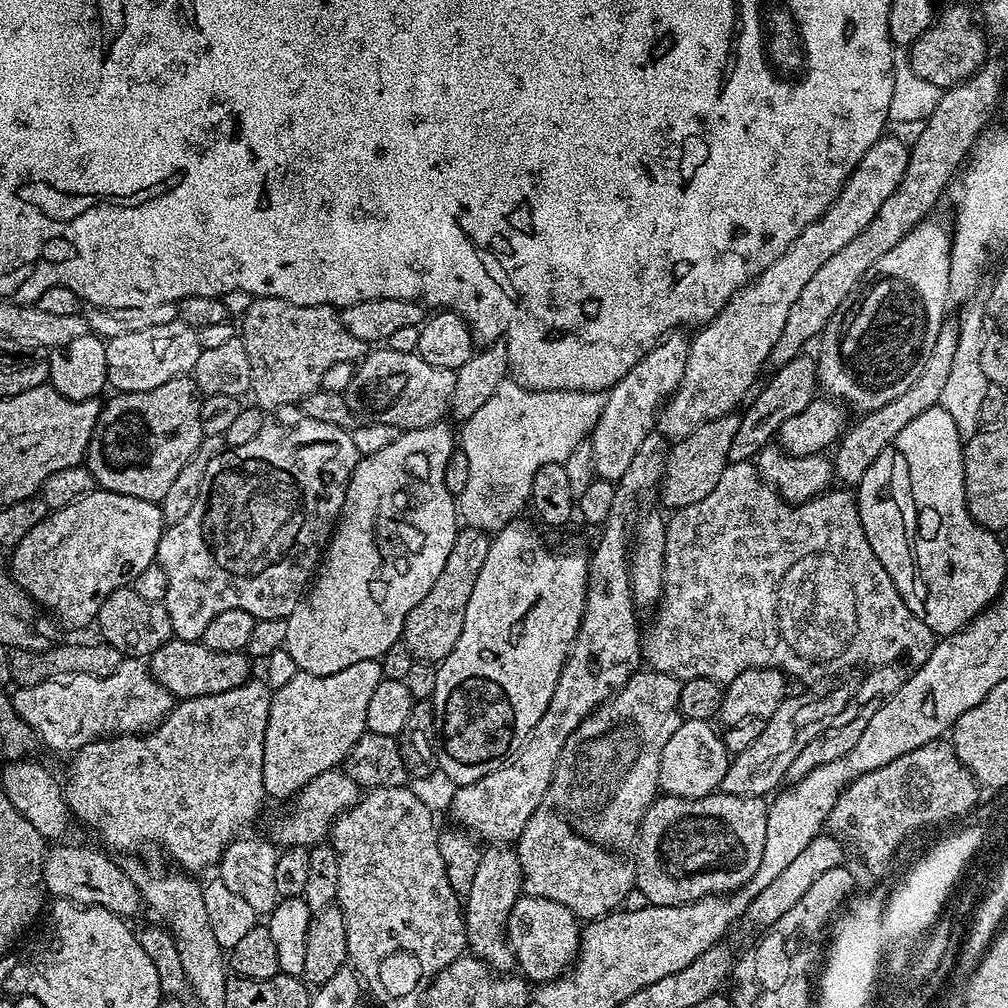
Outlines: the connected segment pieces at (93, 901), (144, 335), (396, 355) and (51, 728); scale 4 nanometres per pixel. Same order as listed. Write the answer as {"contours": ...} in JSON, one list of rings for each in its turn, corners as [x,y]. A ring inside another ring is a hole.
{"contours":[[[[64,843],[49,847],[44,858],[44,886],[49,897],[105,908],[115,916],[125,918],[132,918],[132,915],[142,908],[140,891],[136,888],[136,883],[128,877],[128,873],[119,863],[115,864],[108,857],[111,855],[107,851],[99,847],[83,848],[80,844]]],[[[179,318],[166,326],[150,326],[131,334],[118,334],[106,343],[106,374],[108,384],[116,392],[145,392],[163,386],[179,376],[189,375],[198,362],[200,333]]],[[[376,346],[355,365],[354,373],[346,393],[353,409],[368,411],[367,419],[371,422],[386,422],[405,432],[439,424],[449,411],[456,369],[430,366],[422,362],[415,352],[402,354],[399,350],[387,346]]],[[[140,658],[121,659],[118,670],[109,676],[67,672],[15,691],[11,697],[18,718],[31,726],[43,747],[67,754],[106,736],[147,732],[167,716],[174,703],[172,693],[153,678],[151,667]]]]}

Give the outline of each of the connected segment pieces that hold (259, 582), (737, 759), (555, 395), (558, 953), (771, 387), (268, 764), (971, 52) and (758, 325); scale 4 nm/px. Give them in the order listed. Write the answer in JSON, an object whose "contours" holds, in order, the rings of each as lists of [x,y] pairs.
{"contours":[[[[289,406],[277,408],[265,419],[262,430],[258,430],[256,438],[250,438],[250,442],[233,448],[225,447],[214,458],[210,458],[210,466],[206,466],[206,474],[202,478],[202,490],[198,490],[198,499],[194,501],[194,507],[187,512],[182,522],[174,522],[165,527],[162,538],[158,542],[155,563],[166,570],[166,598],[162,601],[166,614],[170,614],[170,626],[172,635],[177,640],[203,641],[206,634],[206,626],[210,626],[213,618],[218,618],[225,610],[246,610],[255,620],[269,620],[270,618],[285,619],[292,613],[294,606],[303,600],[306,589],[317,571],[323,557],[324,549],[332,538],[332,530],[336,527],[336,521],[340,519],[340,511],[346,498],[348,483],[352,477],[352,471],[356,463],[360,461],[360,451],[354,446],[354,438],[351,431],[338,426],[329,426],[327,422],[317,422],[310,418],[303,407]]],[[[836,688],[833,692],[826,693],[821,700],[807,700],[804,696],[789,695],[778,706],[778,710],[774,710],[774,714],[764,721],[764,729],[762,734],[758,734],[756,741],[747,750],[737,752],[731,757],[724,775],[723,791],[735,796],[761,798],[767,797],[767,792],[775,793],[785,783],[790,762],[794,762],[794,758],[798,758],[798,754],[806,750],[811,740],[824,731],[825,722],[844,712],[849,699],[849,689],[847,692],[844,688]]],[[[505,378],[498,386],[498,390],[494,390],[494,394],[490,394],[490,398],[486,398],[478,411],[470,414],[468,420],[463,421],[461,432],[458,432],[459,447],[466,454],[466,459],[470,461],[470,479],[466,482],[466,490],[462,490],[462,494],[458,497],[458,516],[461,521],[469,528],[478,528],[484,533],[495,534],[513,520],[521,515],[523,508],[529,507],[532,498],[532,483],[534,482],[534,474],[538,474],[538,470],[547,464],[563,464],[566,458],[570,458],[570,454],[574,454],[574,450],[580,444],[585,443],[592,435],[592,428],[598,422],[598,418],[602,414],[602,410],[608,401],[607,395],[602,392],[579,392],[578,390],[534,390],[533,388],[525,388],[524,385],[516,383],[515,379]]],[[[521,894],[510,910],[508,945],[512,947],[516,968],[522,973],[523,979],[539,986],[565,975],[580,950],[581,931],[581,921],[570,910],[566,910],[562,902]]],[[[807,354],[795,356],[793,360],[786,362],[786,366],[775,369],[771,374],[773,376],[769,378],[768,385],[764,389],[761,387],[751,397],[752,405],[745,412],[739,413],[740,425],[730,442],[729,461],[751,461],[766,445],[777,439],[782,422],[786,422],[786,418],[794,418],[794,414],[806,410],[806,406],[810,406],[810,402],[817,399],[818,377],[816,360],[813,357],[810,358]]],[[[379,660],[354,662],[354,666],[346,666],[346,670],[338,670],[338,674],[310,674],[297,671],[290,682],[275,689],[270,702],[270,718],[266,722],[266,742],[264,743],[264,761],[262,762],[262,778],[264,791],[269,797],[287,801],[295,797],[318,774],[343,765],[346,754],[368,731],[366,726],[366,710],[370,707],[370,698],[375,688],[383,682],[382,666]]],[[[948,8],[945,12],[943,9],[932,21],[926,34],[922,34],[910,45],[908,57],[920,78],[926,78],[926,82],[934,82],[934,86],[947,90],[969,80],[989,59],[987,38],[985,29],[975,15],[972,17],[970,9]]],[[[891,134],[876,140],[844,183],[836,201],[790,242],[782,258],[766,266],[752,283],[733,294],[723,310],[703,325],[696,337],[691,337],[682,382],[658,413],[661,436],[672,442],[688,436],[698,426],[729,415],[735,409],[732,407],[757,387],[756,379],[768,364],[774,342],[782,338],[786,318],[790,318],[790,306],[798,302],[798,294],[802,294],[806,282],[810,282],[818,269],[874,222],[874,214],[898,190],[898,182],[906,174],[908,150],[907,143],[895,140]]]]}

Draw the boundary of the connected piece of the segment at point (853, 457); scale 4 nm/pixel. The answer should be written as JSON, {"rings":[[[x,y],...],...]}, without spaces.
{"rings":[[[956,330],[940,332],[938,342],[934,342],[934,350],[930,350],[930,358],[926,362],[926,366],[922,366],[922,374],[918,374],[918,382],[914,382],[914,386],[910,386],[910,390],[906,390],[906,394],[894,398],[894,402],[886,402],[886,406],[878,406],[878,410],[863,413],[857,419],[860,421],[857,424],[855,421],[840,437],[834,448],[834,453],[836,452],[834,476],[837,481],[841,480],[844,483],[841,485],[860,485],[862,474],[866,474],[866,470],[870,470],[870,466],[874,466],[874,458],[878,458],[882,454],[882,450],[886,450],[886,446],[890,446],[890,442],[894,442],[894,438],[898,438],[898,434],[902,434],[904,427],[910,426],[910,422],[914,422],[914,418],[918,418],[918,414],[926,414],[926,410],[939,405],[942,390],[945,389],[950,368],[954,363],[955,351],[958,350],[958,340],[959,334]]]}

